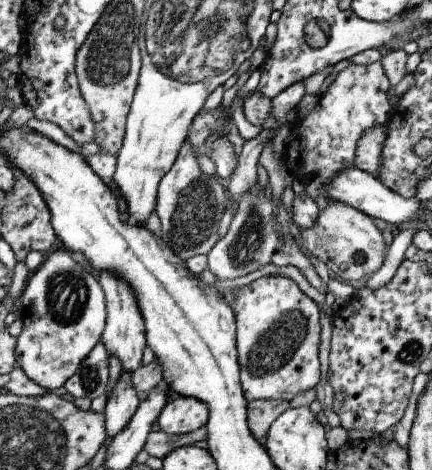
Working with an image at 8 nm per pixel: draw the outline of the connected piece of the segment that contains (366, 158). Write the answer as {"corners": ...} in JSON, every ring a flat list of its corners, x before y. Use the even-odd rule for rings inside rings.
{"corners":[[375,125,361,134,356,148,354,166,369,174,378,173,380,165,381,144,386,139,385,128]]}

